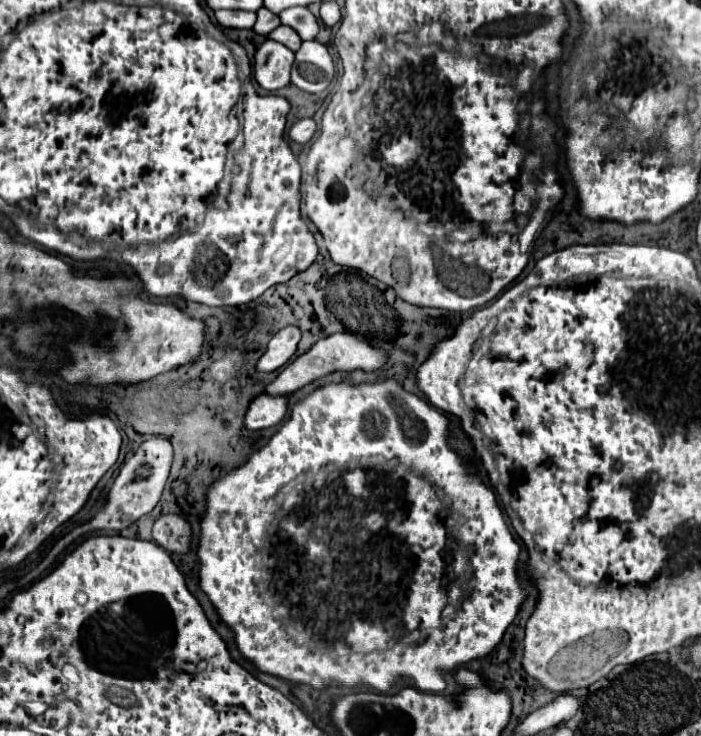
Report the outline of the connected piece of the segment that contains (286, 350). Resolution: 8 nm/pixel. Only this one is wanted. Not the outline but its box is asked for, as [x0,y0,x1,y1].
[255,326,301,372]

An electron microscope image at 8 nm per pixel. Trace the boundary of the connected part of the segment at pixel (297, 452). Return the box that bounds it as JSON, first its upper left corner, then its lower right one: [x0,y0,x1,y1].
[197,380,525,694]

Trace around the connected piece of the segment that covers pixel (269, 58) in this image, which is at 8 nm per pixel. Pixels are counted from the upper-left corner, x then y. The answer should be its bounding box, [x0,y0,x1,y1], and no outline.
[255,38,295,92]

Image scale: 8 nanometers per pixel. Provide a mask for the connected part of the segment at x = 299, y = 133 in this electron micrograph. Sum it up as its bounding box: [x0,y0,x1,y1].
[289,118,317,144]

